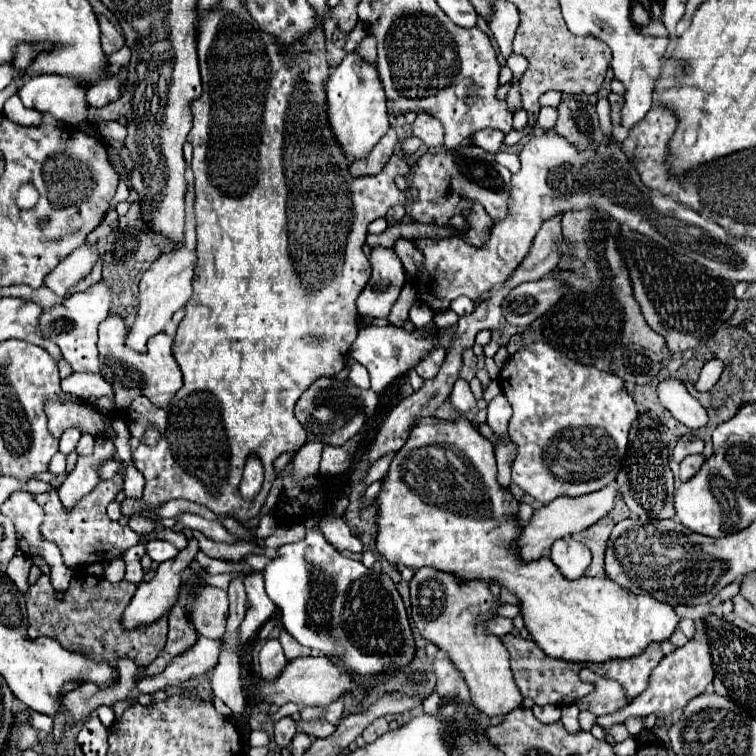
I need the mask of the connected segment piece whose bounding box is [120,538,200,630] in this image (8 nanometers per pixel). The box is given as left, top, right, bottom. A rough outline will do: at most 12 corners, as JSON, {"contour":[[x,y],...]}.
{"contour":[[198,542],[162,562],[140,582],[122,614],[136,630],[166,616],[180,596],[180,574],[198,554]]}

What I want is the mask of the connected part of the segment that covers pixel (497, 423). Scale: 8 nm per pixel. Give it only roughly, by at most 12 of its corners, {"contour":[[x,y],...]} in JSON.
{"contour":[[504,394],[488,404],[488,426],[508,442],[512,408]]}

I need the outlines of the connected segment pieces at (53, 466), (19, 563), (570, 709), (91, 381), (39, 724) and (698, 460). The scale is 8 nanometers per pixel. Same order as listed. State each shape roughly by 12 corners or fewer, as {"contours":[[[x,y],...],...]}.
{"contours":[[[58,452],[48,466],[50,474],[64,474],[66,456]],[[14,556],[6,574],[22,594],[28,590],[32,560]],[[562,708],[562,724],[570,734],[580,730],[578,708]],[[74,372],[62,378],[62,390],[80,400],[114,398],[100,374]],[[26,708],[28,724],[42,734],[52,730],[52,718]],[[702,454],[686,456],[680,462],[680,480],[688,480],[704,464]]]}

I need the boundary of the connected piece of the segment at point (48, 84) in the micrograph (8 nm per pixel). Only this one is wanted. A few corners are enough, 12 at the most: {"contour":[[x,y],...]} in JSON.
{"contour":[[28,78],[18,96],[68,126],[86,122],[90,82]]}

